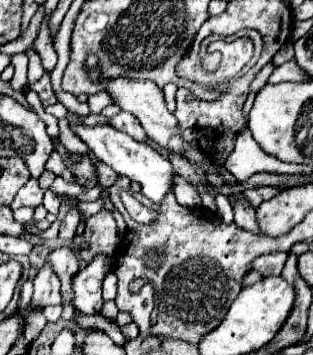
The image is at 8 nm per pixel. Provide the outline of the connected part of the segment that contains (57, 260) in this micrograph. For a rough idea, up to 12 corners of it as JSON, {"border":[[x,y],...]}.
{"border":[[70,246],[51,252],[62,280],[62,304],[74,306],[72,278],[78,274],[78,256]]}

